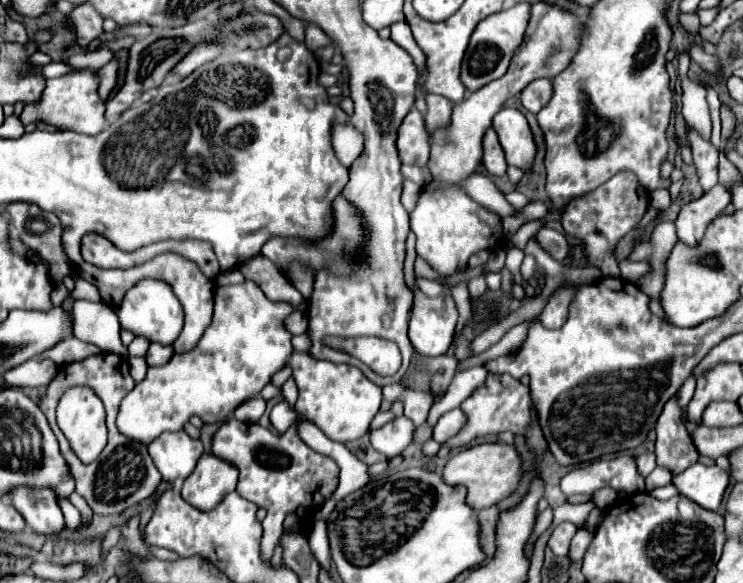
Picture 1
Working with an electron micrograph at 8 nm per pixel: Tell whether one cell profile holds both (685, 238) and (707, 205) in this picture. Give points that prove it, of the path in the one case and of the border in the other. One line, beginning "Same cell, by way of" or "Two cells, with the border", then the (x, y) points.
Same cell, by way of (693, 218)

